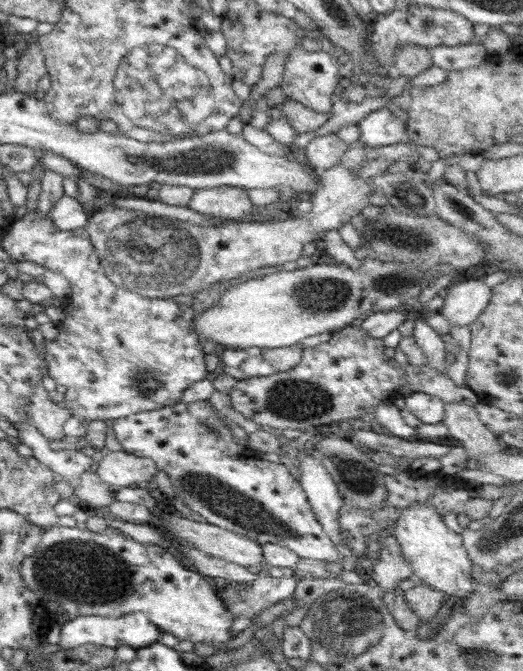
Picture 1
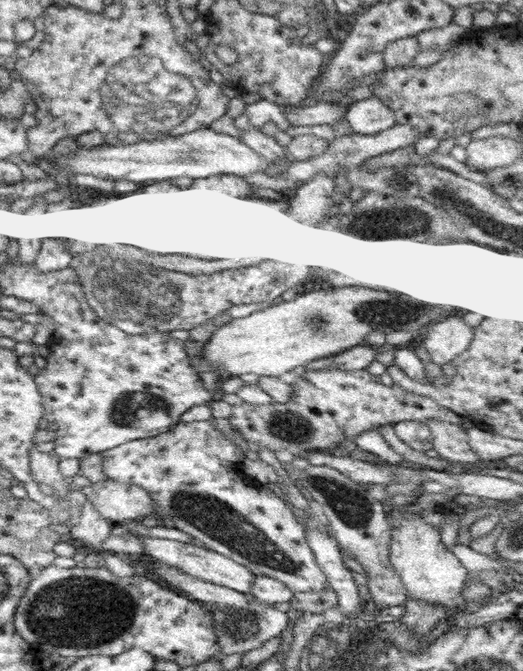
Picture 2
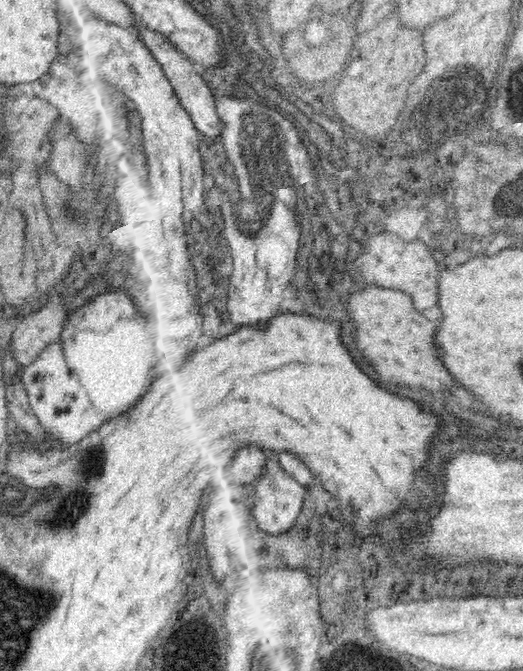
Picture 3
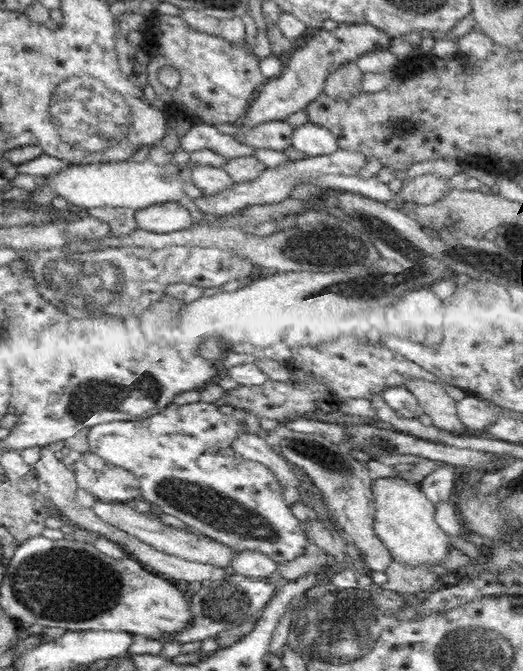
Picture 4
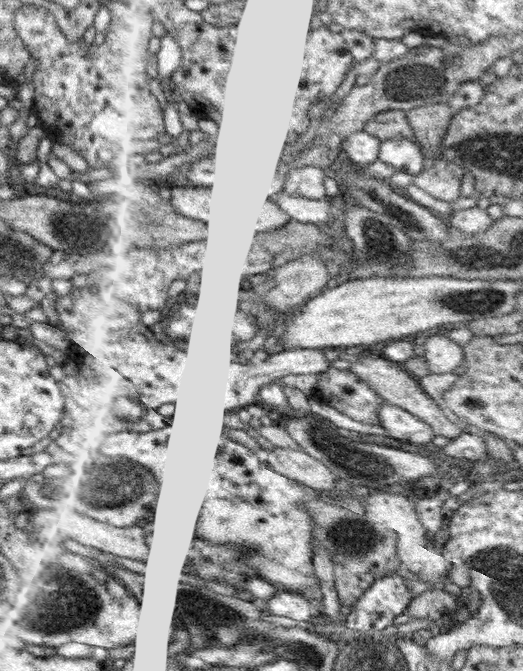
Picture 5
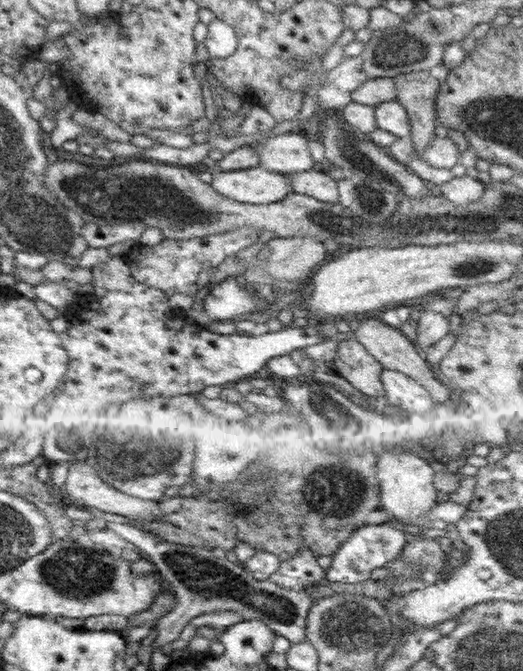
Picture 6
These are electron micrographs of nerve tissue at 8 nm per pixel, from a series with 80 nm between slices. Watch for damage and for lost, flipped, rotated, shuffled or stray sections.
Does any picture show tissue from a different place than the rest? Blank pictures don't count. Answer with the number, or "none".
3

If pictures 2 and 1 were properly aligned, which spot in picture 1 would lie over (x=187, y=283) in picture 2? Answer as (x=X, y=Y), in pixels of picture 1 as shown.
(x=204, y=237)

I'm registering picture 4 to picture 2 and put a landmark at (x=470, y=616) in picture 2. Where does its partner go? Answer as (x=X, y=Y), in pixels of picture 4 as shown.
(x=457, y=591)

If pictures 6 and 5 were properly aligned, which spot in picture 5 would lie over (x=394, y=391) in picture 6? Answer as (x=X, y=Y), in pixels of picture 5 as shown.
(x=389, y=421)

